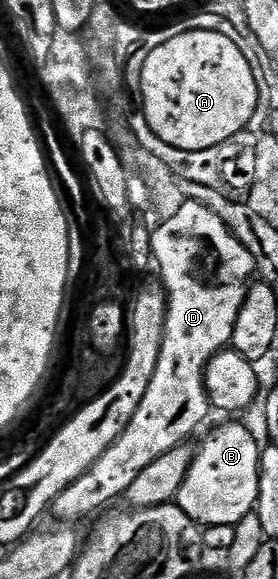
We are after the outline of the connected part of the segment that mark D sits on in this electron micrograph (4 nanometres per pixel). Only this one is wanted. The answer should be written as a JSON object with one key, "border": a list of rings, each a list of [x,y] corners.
{"border":[[[186,199],[181,210],[173,218],[169,218],[169,222],[165,222],[159,229],[152,231],[151,242],[154,263],[157,265],[157,276],[163,279],[161,287],[167,294],[167,321],[163,327],[163,341],[161,342],[161,354],[157,358],[157,370],[153,370],[153,378],[145,390],[145,398],[141,398],[141,406],[137,406],[137,414],[133,414],[129,426],[125,426],[125,430],[119,435],[117,442],[113,442],[113,446],[109,446],[109,450],[105,450],[105,454],[101,454],[101,458],[97,458],[97,462],[93,462],[93,466],[85,474],[81,474],[81,478],[77,478],[77,482],[73,482],[73,486],[66,488],[51,503],[50,511],[55,512],[56,521],[79,522],[75,520],[81,519],[82,516],[93,515],[98,508],[105,507],[110,500],[115,500],[118,496],[120,499],[129,490],[129,486],[133,486],[133,478],[137,478],[137,474],[141,474],[141,470],[145,470],[145,466],[157,462],[157,458],[161,458],[161,454],[169,454],[169,450],[186,445],[187,439],[206,422],[207,415],[212,415],[211,400],[207,396],[207,363],[230,345],[233,338],[233,326],[237,326],[237,314],[241,314],[241,306],[247,297],[247,289],[251,287],[253,277],[257,272],[255,259],[251,251],[231,233],[229,226],[225,226],[225,222],[221,222],[221,218],[217,218],[217,214],[213,214],[213,210],[209,206],[196,200]]]}

